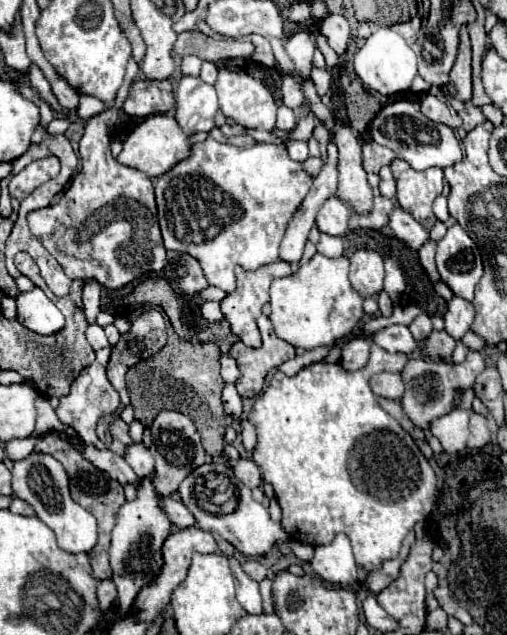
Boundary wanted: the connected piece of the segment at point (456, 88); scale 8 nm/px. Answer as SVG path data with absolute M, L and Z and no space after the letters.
M460 28L460 48L456 64L450 72L450 82L444 88L452 98L470 102L472 100L472 74L470 74L470 38L468 28Z

